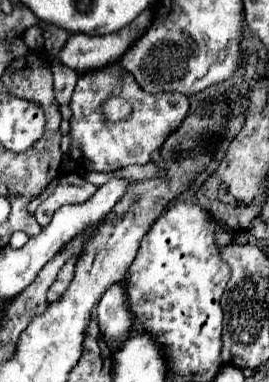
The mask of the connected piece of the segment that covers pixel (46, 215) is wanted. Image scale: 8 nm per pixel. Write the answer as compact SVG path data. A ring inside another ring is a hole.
M66 174L58 178L58 184L54 192L38 206L36 210L36 220L46 226L52 220L52 214L64 206L64 204L82 204L86 202L98 188L90 184L84 176L78 174Z

